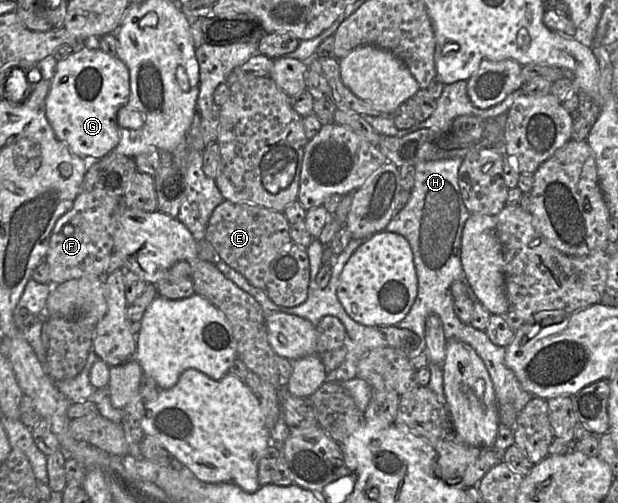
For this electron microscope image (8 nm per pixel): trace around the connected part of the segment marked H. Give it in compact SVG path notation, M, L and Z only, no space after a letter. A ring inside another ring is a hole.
M456 157L422 161L415 165L415 183L410 197L385 228L388 232L404 236L409 242L418 278L415 301L405 318L394 326L409 329L425 340L426 319L430 314L436 314L442 322L447 340L455 339L469 344L482 359L493 382L498 403L510 403L519 413L533 395L523 389L514 372L507 367L506 347L495 345L484 331L463 323L454 311L454 298L450 287L456 280L465 283L473 303L479 302L466 279L461 263L462 231L471 215L463 202L458 184L458 172L462 161L462 158Z

